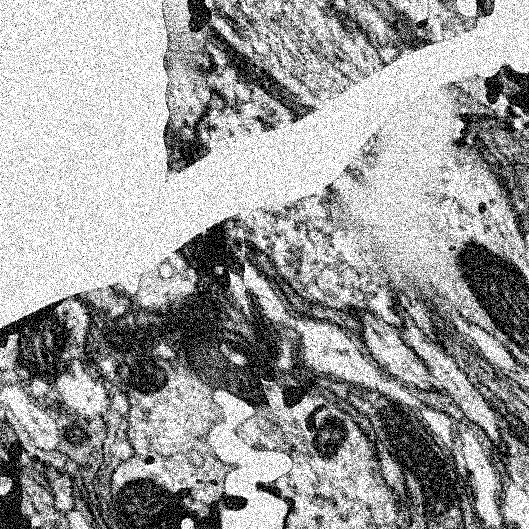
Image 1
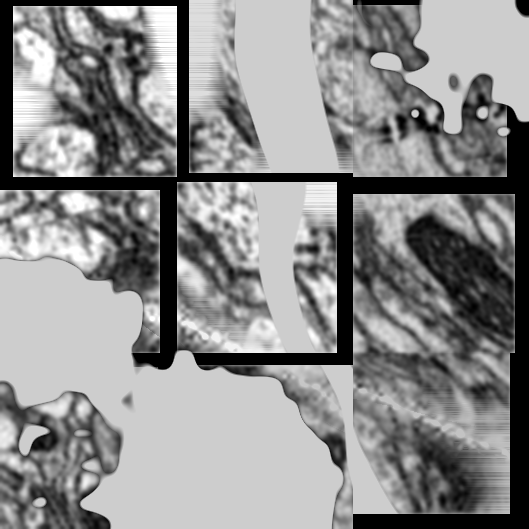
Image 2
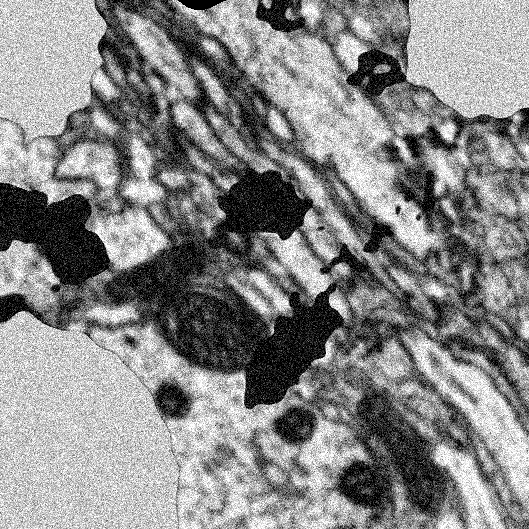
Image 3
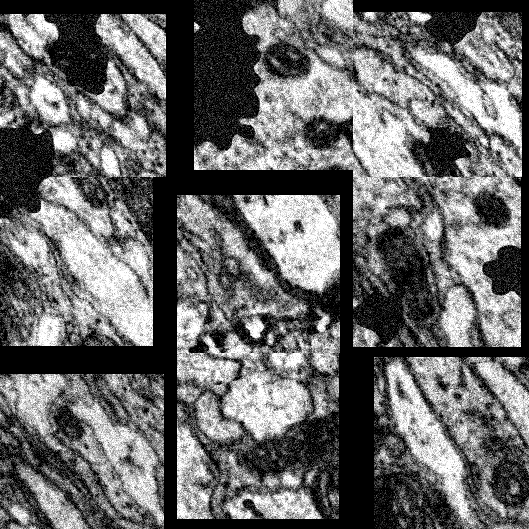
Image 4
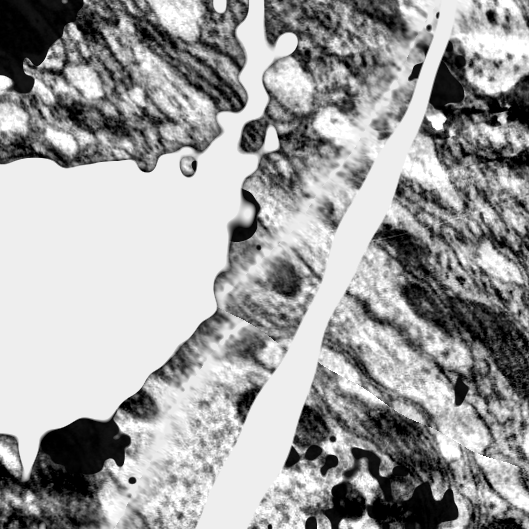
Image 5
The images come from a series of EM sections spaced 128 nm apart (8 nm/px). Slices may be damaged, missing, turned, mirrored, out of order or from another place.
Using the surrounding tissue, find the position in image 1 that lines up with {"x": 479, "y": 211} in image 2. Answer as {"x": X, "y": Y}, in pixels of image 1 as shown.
{"x": 508, "y": 208}

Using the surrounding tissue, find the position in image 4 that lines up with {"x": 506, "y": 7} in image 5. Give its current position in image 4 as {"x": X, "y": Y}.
{"x": 323, "y": 216}

